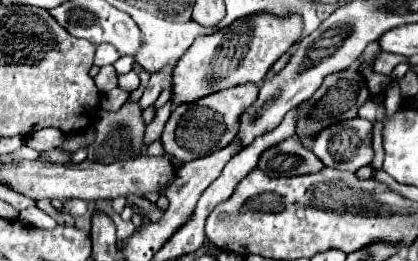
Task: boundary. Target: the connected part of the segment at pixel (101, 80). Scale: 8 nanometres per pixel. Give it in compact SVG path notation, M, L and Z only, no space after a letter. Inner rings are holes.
M113 65L100 68L99 73L94 77L96 86L103 94L111 91L118 86L117 74Z

